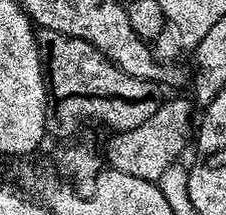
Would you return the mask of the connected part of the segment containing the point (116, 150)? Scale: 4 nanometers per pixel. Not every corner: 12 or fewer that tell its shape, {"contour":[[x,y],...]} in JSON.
{"contour":[[165,100],[113,133],[113,171],[158,181],[192,140],[190,104]]}

